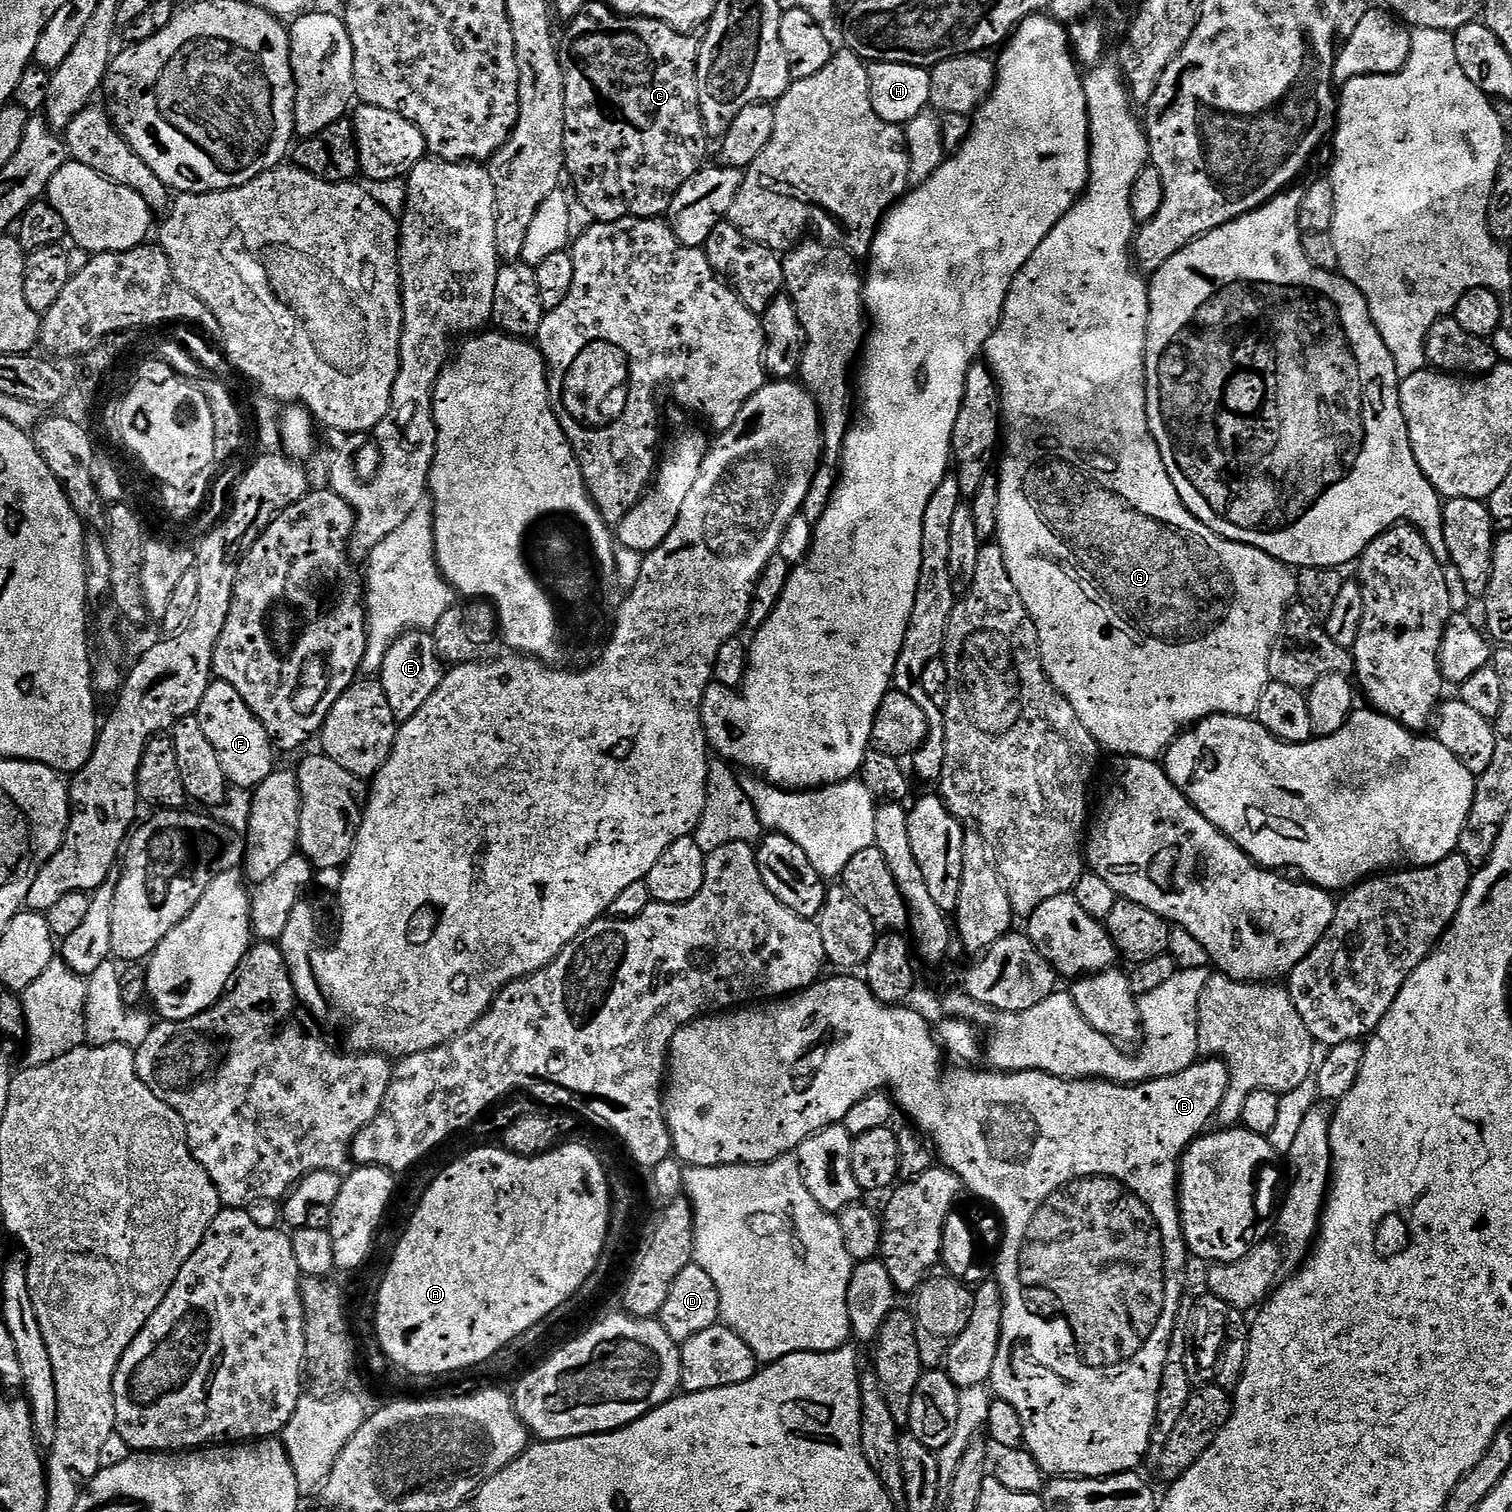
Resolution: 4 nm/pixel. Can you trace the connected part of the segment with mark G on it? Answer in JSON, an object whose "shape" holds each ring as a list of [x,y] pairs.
{"shape":[[[1096,66],[1091,69],[1092,72],[1083,77],[1084,93],[1088,99],[1088,130],[1090,133],[1090,143],[1088,145],[1088,187],[1084,190],[1084,195],[1077,200],[1065,216],[1060,219],[1058,226],[1054,226],[1054,230],[1050,230],[1050,234],[1046,234],[1046,238],[1042,238],[1042,246],[1038,246],[1038,250],[1034,250],[1034,254],[1030,254],[1030,262],[1026,266],[1022,266],[1022,270],[1014,278],[1014,282],[1008,291],[1006,298],[1006,306],[1002,310],[1002,318],[998,322],[998,326],[994,330],[994,334],[990,334],[988,341],[984,343],[982,353],[983,359],[986,361],[989,368],[992,369],[992,375],[996,377],[996,382],[1000,386],[1000,411],[1002,413],[1002,444],[1003,447],[1008,447],[1008,453],[1004,456],[1004,462],[999,463],[998,477],[1000,481],[1000,494],[998,496],[998,516],[997,530],[995,539],[1002,550],[1002,558],[1006,562],[1006,570],[1010,574],[1010,582],[1014,582],[1014,590],[1018,590],[1018,594],[1022,598],[1022,602],[1026,606],[1026,610],[1030,614],[1030,618],[1034,622],[1034,626],[1038,630],[1038,642],[1040,643],[1040,657],[1044,663],[1044,669],[1059,692],[1070,702],[1070,706],[1074,706],[1074,710],[1078,714],[1078,718],[1082,718],[1082,726],[1086,726],[1086,730],[1090,730],[1090,734],[1095,738],[1101,749],[1112,752],[1117,752],[1117,757],[1123,758],[1126,756],[1137,756],[1138,758],[1146,758],[1147,760],[1159,761],[1164,753],[1168,751],[1176,737],[1181,732],[1185,731],[1189,726],[1200,723],[1208,716],[1247,716],[1251,717],[1255,713],[1258,702],[1262,698],[1262,690],[1270,683],[1268,678],[1268,663],[1270,662],[1270,650],[1272,645],[1280,639],[1284,631],[1284,615],[1288,612],[1290,605],[1297,599],[1298,593],[1296,590],[1295,575],[1280,561],[1275,560],[1270,554],[1266,554],[1262,550],[1258,550],[1249,544],[1239,544],[1233,540],[1222,538],[1214,530],[1210,530],[1198,518],[1194,518],[1194,514],[1190,514],[1190,510],[1180,500],[1178,490],[1174,490],[1174,482],[1170,478],[1170,474],[1166,470],[1166,466],[1162,462],[1162,454],[1158,450],[1156,440],[1150,434],[1148,429],[1148,415],[1146,414],[1146,386],[1144,385],[1144,351],[1146,350],[1146,334],[1148,333],[1148,286],[1149,281],[1138,271],[1137,265],[1134,263],[1133,248],[1134,237],[1138,231],[1138,222],[1132,213],[1130,206],[1130,194],[1134,182],[1138,178],[1138,174],[1143,168],[1149,167],[1150,164],[1150,141],[1145,125],[1139,124],[1136,121],[1136,116],[1132,113],[1134,109],[1134,101],[1129,93],[1125,77],[1122,75],[1121,69],[1104,68],[1105,66]]]}

